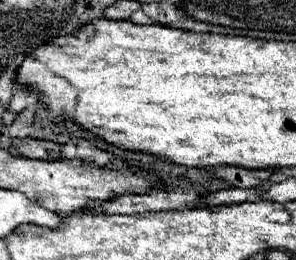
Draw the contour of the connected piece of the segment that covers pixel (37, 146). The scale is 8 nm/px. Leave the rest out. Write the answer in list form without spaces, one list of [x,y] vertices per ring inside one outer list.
[[[25,139],[19,141],[17,153],[29,159],[43,159],[43,161],[55,161],[61,157],[61,145],[53,141],[39,141],[39,139]]]

